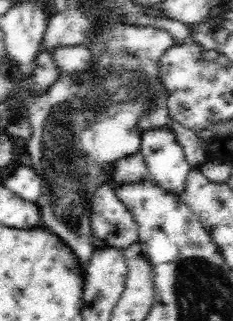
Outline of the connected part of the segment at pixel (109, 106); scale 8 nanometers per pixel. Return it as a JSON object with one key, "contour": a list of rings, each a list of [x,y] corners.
{"contour":[[[120,20],[102,22],[98,27],[101,40],[104,41],[108,51],[98,51],[97,49],[103,47],[95,48],[88,44],[96,58],[92,71],[80,74],[76,78],[62,76],[46,94],[28,98],[28,102],[33,103],[29,110],[33,132],[30,140],[26,142],[26,152],[32,160],[32,168],[36,168],[36,173],[42,176],[42,194],[37,204],[41,209],[44,226],[50,228],[54,234],[58,234],[78,254],[76,257],[84,264],[96,250],[93,246],[94,236],[88,210],[91,198],[100,185],[111,182],[112,166],[118,158],[139,152],[140,140],[146,129],[160,125],[172,127],[193,169],[197,169],[209,159],[198,134],[169,119],[165,101],[167,92],[157,79],[158,59],[170,46],[176,45],[176,39],[164,29],[150,26],[137,28]]]}

